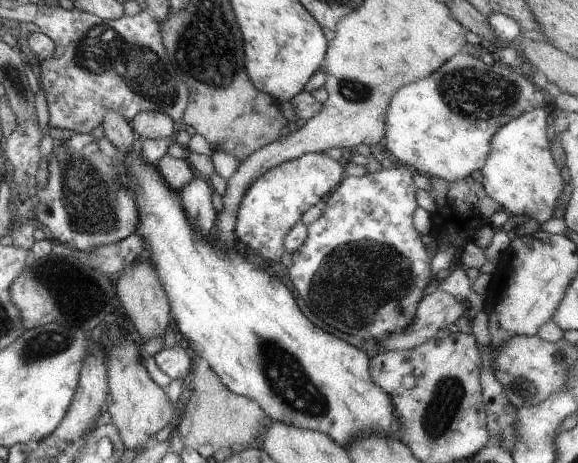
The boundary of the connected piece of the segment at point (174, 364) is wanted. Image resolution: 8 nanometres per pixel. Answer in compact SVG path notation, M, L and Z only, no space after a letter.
M182 343L162 348L154 354L156 366L170 381L188 381L191 370L190 351Z

